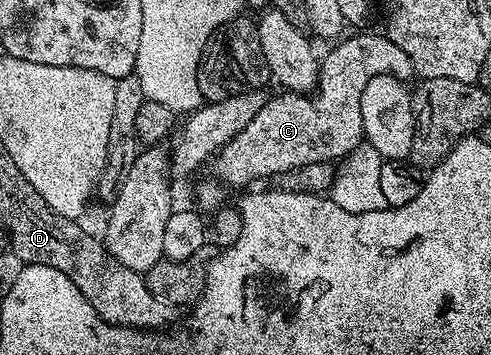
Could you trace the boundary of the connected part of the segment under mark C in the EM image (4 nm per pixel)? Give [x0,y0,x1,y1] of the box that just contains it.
[214,31,413,186]

